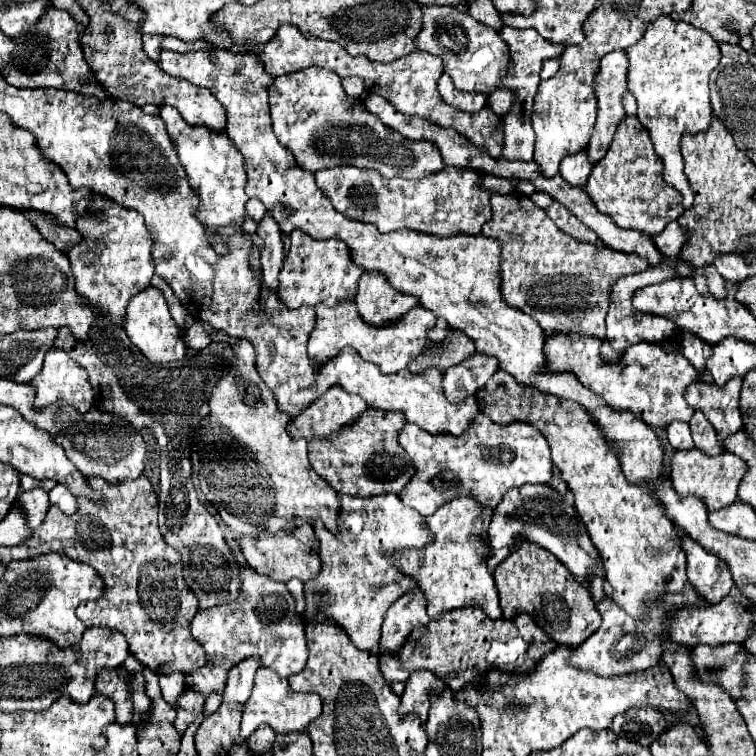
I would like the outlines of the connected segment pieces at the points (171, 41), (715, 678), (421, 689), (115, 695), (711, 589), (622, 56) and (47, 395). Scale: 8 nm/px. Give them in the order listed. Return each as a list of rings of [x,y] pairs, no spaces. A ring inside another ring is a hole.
[[[165,37],[161,43],[161,49],[171,49],[171,51],[179,51],[179,53],[187,53],[187,51],[197,51],[197,49],[213,49],[211,43],[207,41],[197,41],[197,43],[185,43],[177,37]]]
[[[695,645],[691,649],[691,661],[697,677],[703,683],[717,683],[731,695],[733,701],[741,697],[741,691],[747,683],[747,675],[743,671],[743,665],[747,661],[747,649],[743,645]]]
[[[415,671],[409,675],[405,683],[405,691],[401,695],[401,705],[399,705],[399,715],[409,715],[415,713],[419,715],[421,723],[428,719],[428,713],[431,706],[430,691],[431,687],[445,687],[431,671]]]
[[[111,669],[111,671],[103,671],[99,675],[99,683],[97,683],[97,693],[103,693],[107,697],[111,697],[115,701],[117,707],[117,723],[129,723],[133,719],[131,713],[131,699],[129,699],[129,675],[125,669]]]
[[[683,537],[683,551],[687,555],[687,577],[695,591],[707,603],[719,603],[735,585],[727,563],[703,549],[691,537]]]
[[[611,51],[601,59],[599,75],[595,79],[595,91],[597,91],[597,97],[599,97],[599,115],[597,115],[597,123],[595,123],[591,143],[587,147],[587,153],[591,155],[591,159],[595,159],[595,163],[599,159],[603,159],[603,155],[607,153],[607,147],[611,145],[611,139],[613,139],[613,135],[617,131],[617,125],[625,117],[623,95],[627,93],[627,61],[629,59],[627,59],[625,51]]]
[[[57,347],[47,353],[43,369],[35,375],[31,385],[35,385],[37,389],[35,407],[47,407],[51,403],[71,403],[77,411],[89,411],[95,403],[95,391],[89,383],[89,373],[79,363],[75,363],[63,349]]]

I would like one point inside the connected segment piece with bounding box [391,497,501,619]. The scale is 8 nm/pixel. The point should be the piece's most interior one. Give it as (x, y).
(452, 571)

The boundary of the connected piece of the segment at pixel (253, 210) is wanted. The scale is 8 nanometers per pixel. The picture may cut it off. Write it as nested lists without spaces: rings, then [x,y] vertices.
[[[249,199],[247,205],[245,205],[245,213],[247,213],[255,223],[259,223],[259,221],[263,219],[263,215],[265,215],[265,207],[263,207],[263,203],[259,203],[259,199]]]

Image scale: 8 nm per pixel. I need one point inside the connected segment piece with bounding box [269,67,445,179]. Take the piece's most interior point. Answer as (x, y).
(312, 117)

